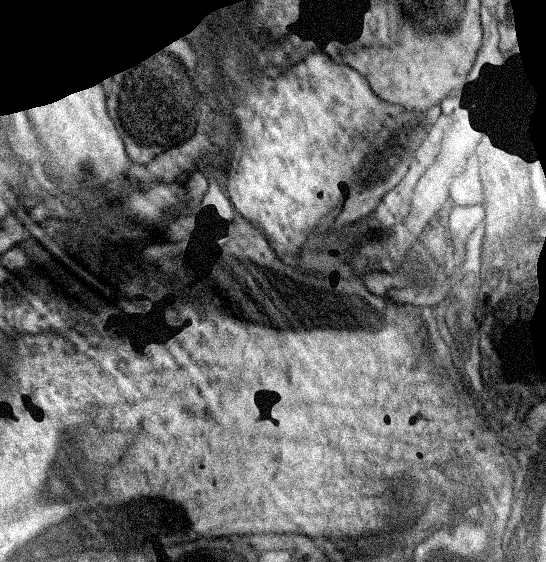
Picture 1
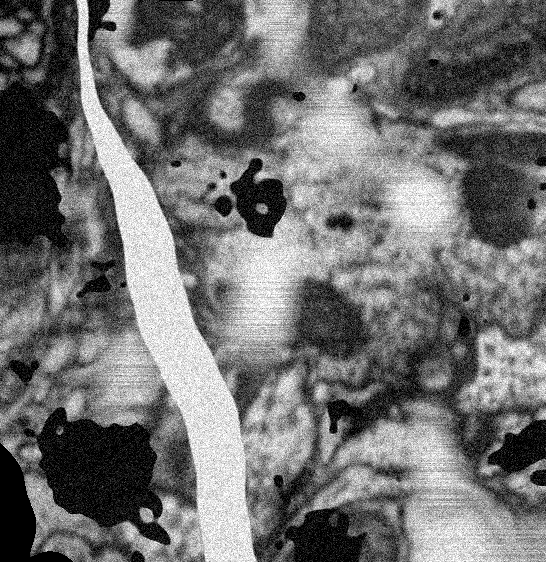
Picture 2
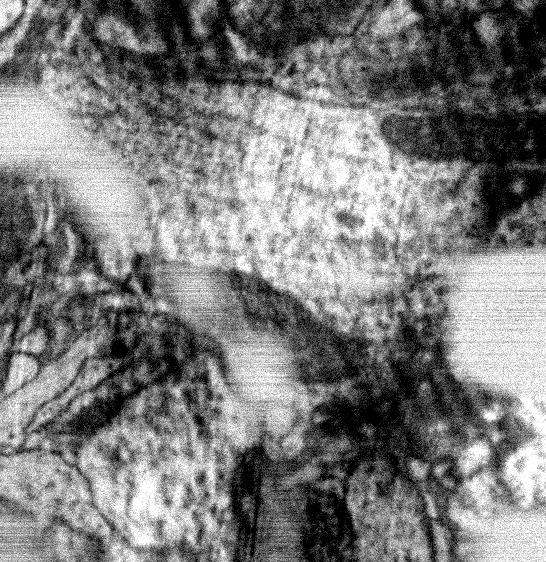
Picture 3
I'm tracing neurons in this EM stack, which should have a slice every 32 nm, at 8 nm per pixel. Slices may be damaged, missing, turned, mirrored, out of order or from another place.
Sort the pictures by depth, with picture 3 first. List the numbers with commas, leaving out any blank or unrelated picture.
3, 1, 2

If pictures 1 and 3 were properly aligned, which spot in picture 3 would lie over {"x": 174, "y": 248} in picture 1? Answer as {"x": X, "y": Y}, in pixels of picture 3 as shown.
{"x": 334, "y": 398}

